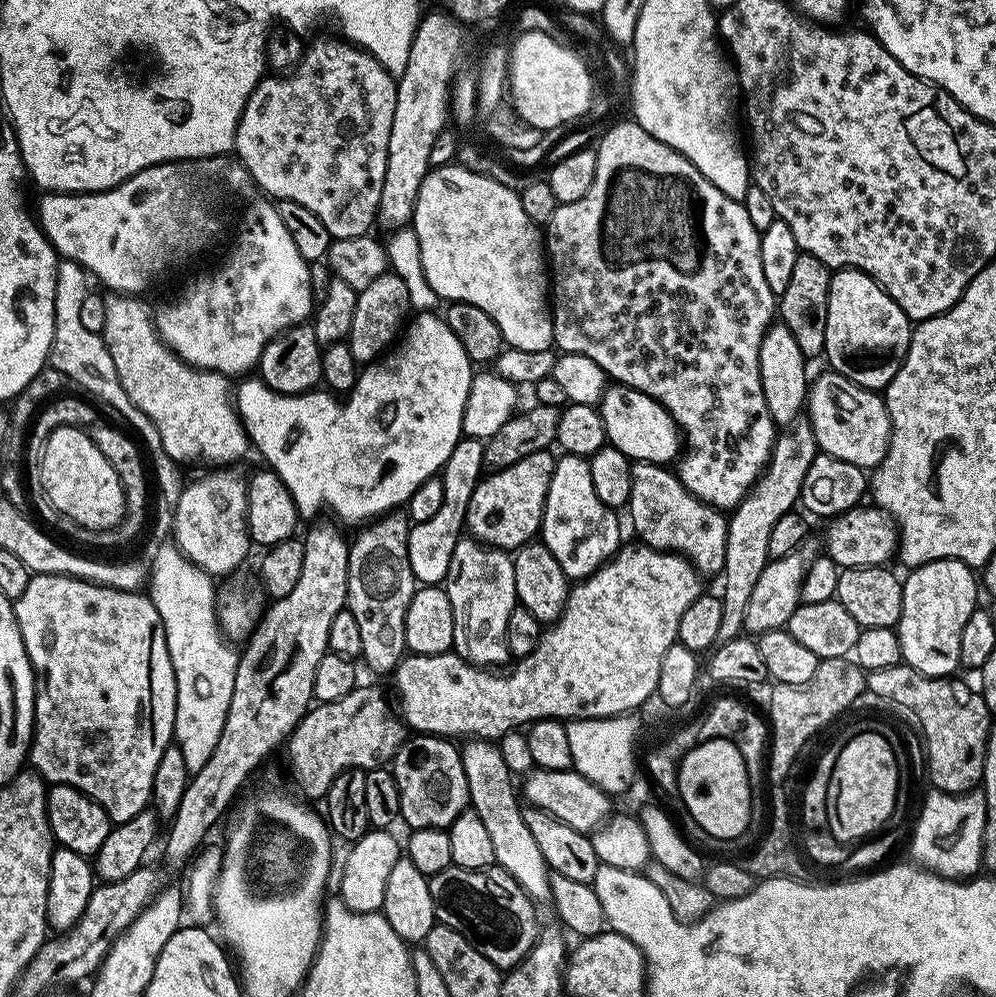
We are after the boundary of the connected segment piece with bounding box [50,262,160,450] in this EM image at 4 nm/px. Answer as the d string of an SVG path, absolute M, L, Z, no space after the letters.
M60 262L56 265L56 289L54 290L54 338L52 339L52 351L50 364L57 373L69 376L76 384L81 384L88 392L97 396L97 401L105 400L112 408L117 408L134 427L140 431L139 439L145 445L149 444L154 450L160 448L160 435L158 430L130 402L126 390L122 388L122 382L118 378L118 370L114 370L114 358L110 358L110 350L104 344L103 335L99 332L91 332L82 327L81 307L90 291L89 273L85 272L79 264Z

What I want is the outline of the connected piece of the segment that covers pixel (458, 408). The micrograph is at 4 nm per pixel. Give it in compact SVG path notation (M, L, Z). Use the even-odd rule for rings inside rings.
M435 311L420 312L411 317L395 347L357 375L355 386L346 396L348 404L341 408L328 408L327 391L313 390L291 396L270 390L259 378L244 378L236 384L234 403L248 431L251 447L255 451L257 448L268 463L265 465L282 478L301 517L319 517L319 512L328 507L337 521L360 526L407 505L414 490L443 469L462 439L462 414L473 375L472 360L462 350L462 342L458 342L443 315Z

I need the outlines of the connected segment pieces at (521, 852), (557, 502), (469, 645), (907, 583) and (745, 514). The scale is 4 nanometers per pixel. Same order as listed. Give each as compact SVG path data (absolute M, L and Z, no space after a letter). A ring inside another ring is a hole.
M472 738L465 744L468 745L460 748L460 757L462 766L466 770L468 802L471 811L476 812L478 818L482 818L482 823L486 825L486 831L490 834L490 843L494 846L496 864L505 868L516 879L531 900L551 901L550 869L542 858L542 850L538 850L538 845L534 843L534 837L530 835L530 829L524 821L522 804L518 799L518 788L517 785L516 788L512 785L514 774L508 769L506 762L502 762L499 747L493 741Z
M567 454L561 455L556 461L554 466L554 474L550 478L550 490L546 494L546 502L544 503L544 517L540 520L540 531L538 533L539 539L543 541L544 545L549 548L550 553L554 554L554 558L558 560L559 566L562 566L562 570L565 572L569 581L575 582L577 580L584 580L588 576L593 576L600 567L611 556L617 552L622 546L622 539L620 540L620 520L617 513L610 507L606 506L602 502L602 498L598 498L598 494L594 491L594 481L590 479L590 466L588 465L587 459L583 456L569 456Z
M461 538L451 555L449 570L442 583L454 610L452 648L457 656L479 668L491 669L509 663L506 621L517 606L513 557L505 549L490 548L478 540Z
M931 560L928 564L923 564L921 568L913 568L903 577L902 583L904 593L902 594L902 614L898 631L900 633L900 645L902 646L903 663L909 664L914 670L918 670L927 676L952 676L960 668L960 659L958 658L958 645L962 642L962 626L966 626L966 618L970 618L972 612L977 611L976 604L976 584L978 588L978 576L968 565L963 564L961 560Z
M797 422L785 427L772 445L772 456L764 467L764 473L744 496L743 502L731 509L727 517L726 562L722 573L724 592L719 593L722 602L722 622L718 629L716 644L730 642L744 632L746 605L750 602L750 593L770 559L768 551L774 522L778 522L782 514L797 507L802 490L802 478L806 478L806 470L810 468L810 462L814 462L817 455L818 449L811 424Z

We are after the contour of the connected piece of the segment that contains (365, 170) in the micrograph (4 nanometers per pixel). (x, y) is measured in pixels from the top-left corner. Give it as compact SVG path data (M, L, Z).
M343 39L316 40L307 45L300 63L287 74L265 74L261 76L258 86L250 94L246 106L240 115L238 130L236 131L236 146L234 149L239 163L249 174L251 183L261 188L261 193L275 198L277 201L289 200L298 202L298 206L306 206L326 226L330 235L338 240L365 235L368 228L378 220L380 199L382 198L382 182L386 182L386 158L390 146L390 126L394 122L394 102L396 101L396 80L391 72L387 72L379 62L373 58L371 52L356 47L355 44Z

